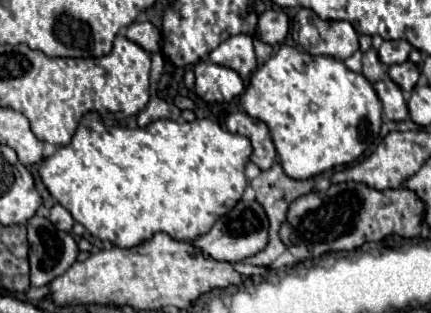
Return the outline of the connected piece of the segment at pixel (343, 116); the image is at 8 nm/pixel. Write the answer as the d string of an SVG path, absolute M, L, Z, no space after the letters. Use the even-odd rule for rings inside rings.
M282 45L276 55L252 73L250 85L240 101L252 119L260 119L268 125L280 163L292 179L310 179L338 165L352 163L378 139L382 127L380 99L362 73L350 71L334 57L314 57L290 45Z

